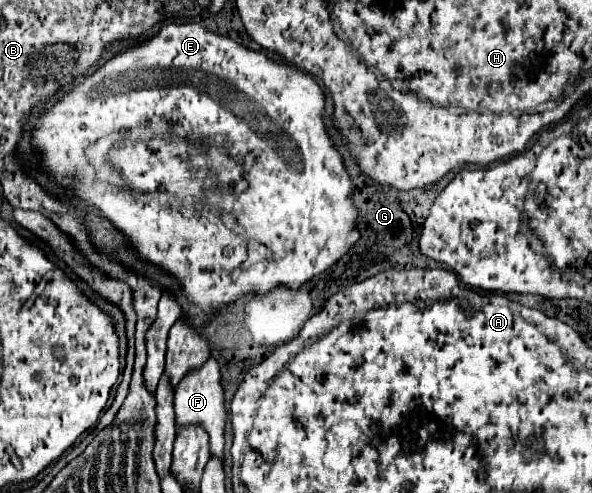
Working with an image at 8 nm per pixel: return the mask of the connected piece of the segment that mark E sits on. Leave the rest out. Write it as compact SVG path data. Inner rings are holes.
M172 22L162 26L152 40L114 56L104 68L96 70L56 102L32 130L32 144L42 152L42 170L54 176L56 182L74 188L78 198L104 212L104 216L130 238L132 248L142 258L166 268L182 282L186 296L198 306L198 310L212 312L234 302L232 290L224 290L226 276L220 272L240 266L235 264L234 234L222 220L226 210L220 206L208 206L206 202L174 210L162 202L136 202L136 192L128 190L128 186L96 184L94 174L88 170L84 160L84 150L104 136L126 136L134 128L150 126L150 116L162 116L170 132L184 132L192 142L198 142L204 148L214 146L238 164L242 164L254 148L260 148L260 174L250 174L248 190L236 196L230 214L248 240L256 238L266 248L266 256L260 260L260 292L268 292L278 284L298 288L342 258L360 238L360 232L356 230L352 182L340 154L334 150L324 130L324 94L310 75L298 68L278 64L260 52L250 52L230 38L208 32L200 24ZM256 86L260 102L248 102L248 98L256 98Z

